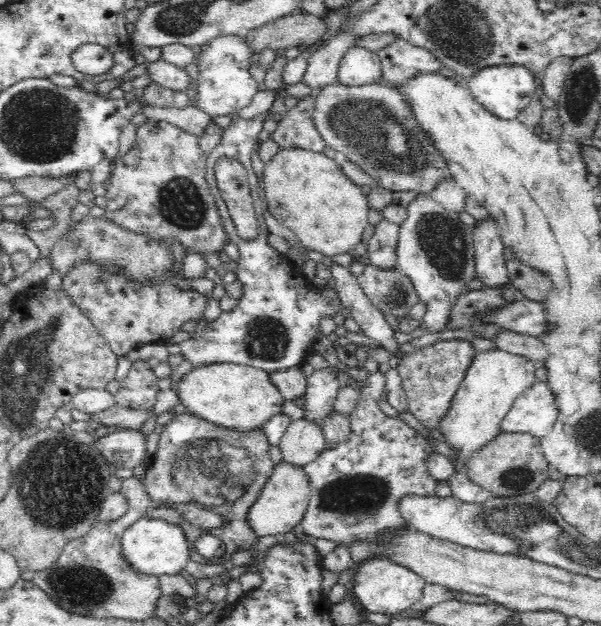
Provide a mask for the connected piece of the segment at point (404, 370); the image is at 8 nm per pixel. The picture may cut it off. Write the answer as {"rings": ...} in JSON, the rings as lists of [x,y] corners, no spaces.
{"rings":[[[442,340],[407,353],[399,360],[396,369],[401,378],[402,390],[408,400],[408,409],[422,426],[440,430],[440,422],[451,410],[454,394],[472,364],[476,352],[470,341]]]}

